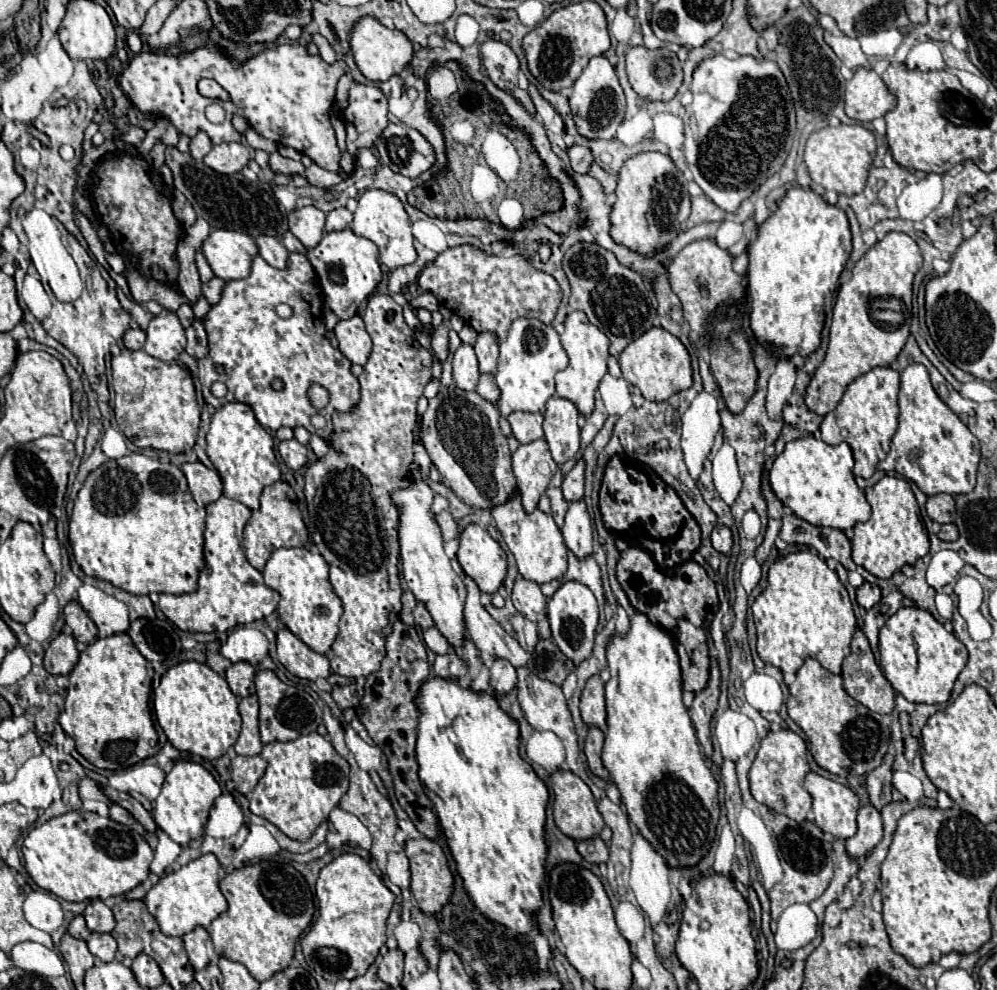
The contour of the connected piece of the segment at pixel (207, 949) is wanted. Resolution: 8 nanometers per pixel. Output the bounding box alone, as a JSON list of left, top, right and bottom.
[184,927,218,971]

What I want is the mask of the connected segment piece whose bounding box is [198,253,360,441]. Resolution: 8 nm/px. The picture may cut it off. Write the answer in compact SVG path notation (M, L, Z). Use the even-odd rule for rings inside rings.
M290 253L290 267L286 271L270 267L262 257L254 259L252 273L246 279L226 283L220 303L212 305L204 323L210 351L206 359L198 361L198 369L204 401L214 409L220 409L230 401L240 401L254 409L258 423L266 429L276 431L282 425L302 425L328 441L332 411L348 411L358 401L360 385L356 385L358 379L350 371L350 361L326 339L320 283L304 255ZM278 303L292 305L294 315L290 319L280 319L272 309ZM216 367L222 367L224 375L220 375ZM274 379L280 379L284 387L274 389ZM216 381L222 381L228 387L228 393L222 399L214 397L210 391ZM312 383L320 383L330 391L330 403L320 411L310 405L304 387L298 389L298 385L310 387ZM316 413L326 419L326 427L316 429L312 425L312 415Z

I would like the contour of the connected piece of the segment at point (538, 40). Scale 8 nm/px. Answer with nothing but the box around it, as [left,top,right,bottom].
[522,1,610,93]

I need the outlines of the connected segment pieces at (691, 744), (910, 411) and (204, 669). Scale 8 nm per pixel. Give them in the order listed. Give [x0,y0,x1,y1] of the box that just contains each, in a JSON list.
[[602,613,720,869],[878,363,980,493],[154,661,242,761]]

